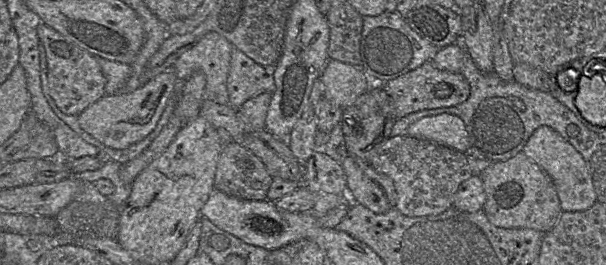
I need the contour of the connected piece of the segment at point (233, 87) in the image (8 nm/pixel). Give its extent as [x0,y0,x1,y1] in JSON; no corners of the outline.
[227,47,276,109]

